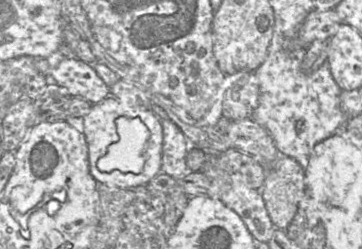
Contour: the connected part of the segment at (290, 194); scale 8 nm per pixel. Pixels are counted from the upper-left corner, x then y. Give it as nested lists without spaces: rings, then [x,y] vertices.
[[[279,155],[273,164],[265,166],[267,173],[261,188],[262,198],[275,228],[286,230],[306,191],[305,169],[294,158],[285,155]]]

